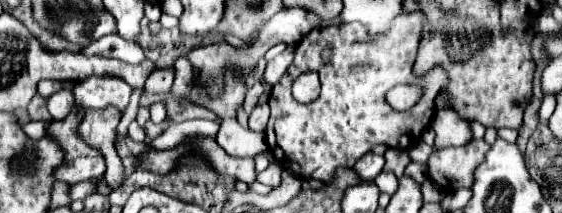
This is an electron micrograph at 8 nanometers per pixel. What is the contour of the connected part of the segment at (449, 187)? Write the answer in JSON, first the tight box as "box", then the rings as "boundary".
{"box":[427,139,489,191],"boundary":[[[475,139],[463,147],[435,149],[427,161],[427,173],[437,183],[443,185],[441,191],[455,191],[461,187],[471,187],[475,167],[485,159],[489,145],[483,139]]]}

